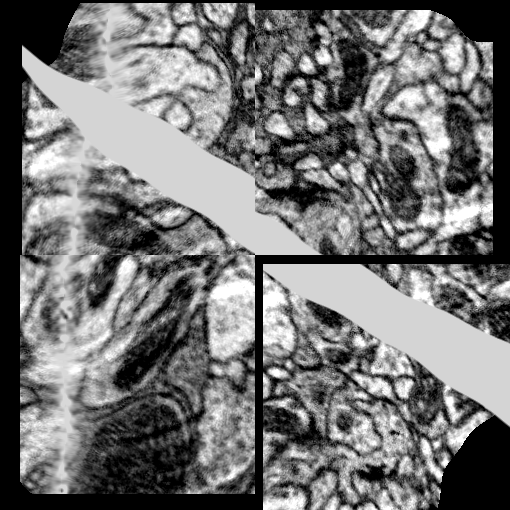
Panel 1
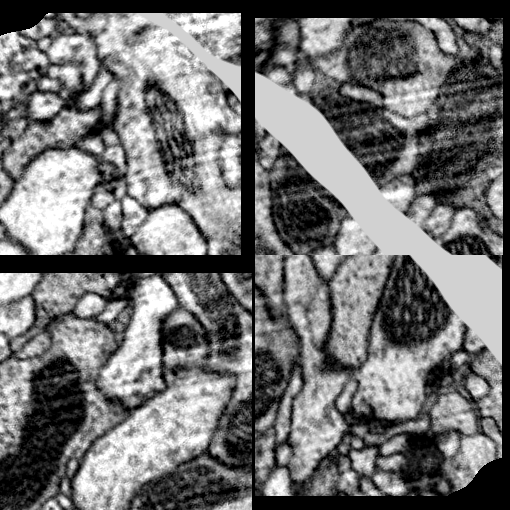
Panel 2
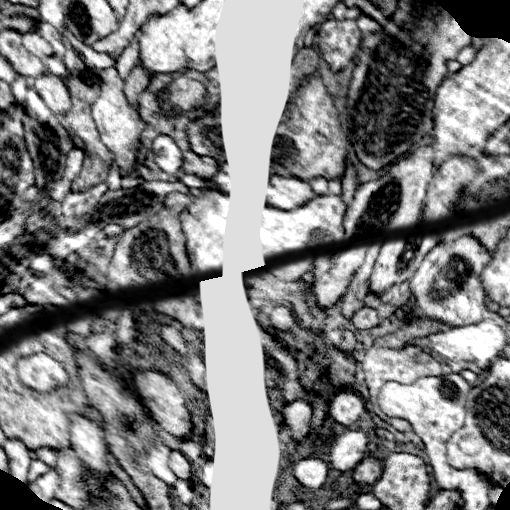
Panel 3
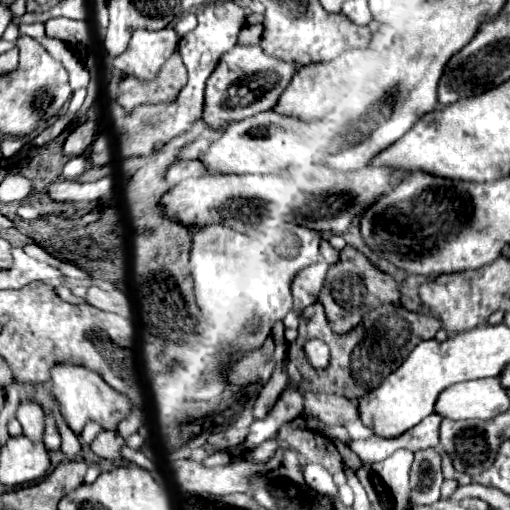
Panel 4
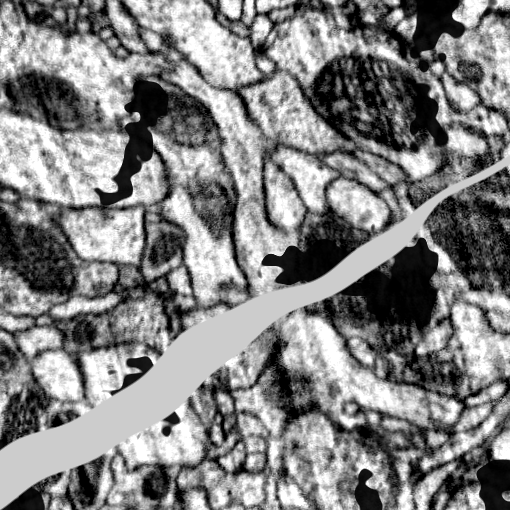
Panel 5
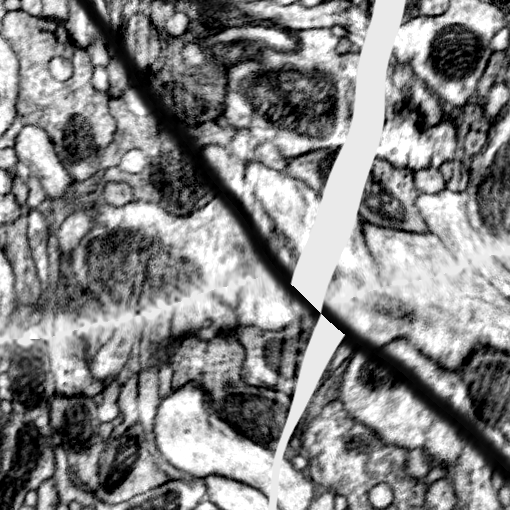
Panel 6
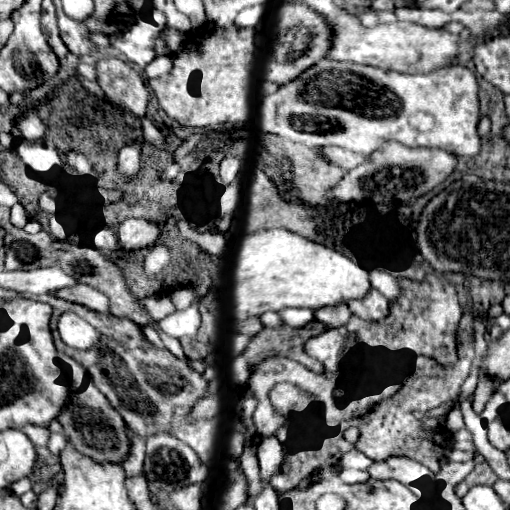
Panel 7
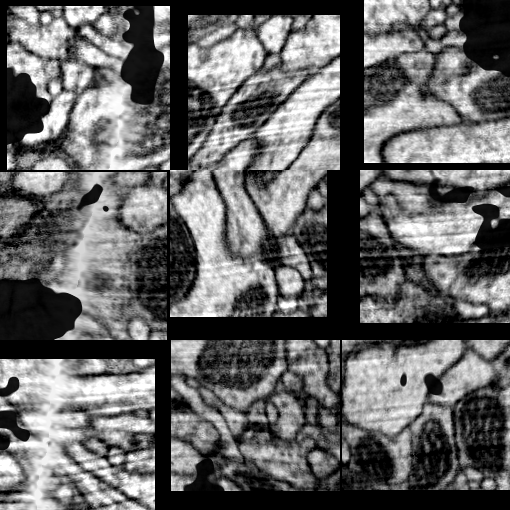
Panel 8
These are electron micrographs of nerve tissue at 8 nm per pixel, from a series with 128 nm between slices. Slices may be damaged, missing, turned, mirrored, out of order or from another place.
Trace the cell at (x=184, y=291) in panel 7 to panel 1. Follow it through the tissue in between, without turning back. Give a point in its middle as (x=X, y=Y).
(x=338, y=171)

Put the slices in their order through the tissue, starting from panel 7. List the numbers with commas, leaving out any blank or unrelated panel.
7, 1, 3, 4, 6, 8, 5, 2

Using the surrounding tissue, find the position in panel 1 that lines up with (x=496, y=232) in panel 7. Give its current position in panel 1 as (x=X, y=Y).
(x=129, y=482)

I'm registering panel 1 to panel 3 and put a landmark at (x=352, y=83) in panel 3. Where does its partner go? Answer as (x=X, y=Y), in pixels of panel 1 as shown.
(x=185, y=460)

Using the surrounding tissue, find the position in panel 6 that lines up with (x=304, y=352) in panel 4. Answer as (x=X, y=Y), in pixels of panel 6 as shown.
(x=195, y=343)

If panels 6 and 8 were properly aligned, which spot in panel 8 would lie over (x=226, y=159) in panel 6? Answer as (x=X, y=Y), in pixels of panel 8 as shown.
(x=160, y=191)

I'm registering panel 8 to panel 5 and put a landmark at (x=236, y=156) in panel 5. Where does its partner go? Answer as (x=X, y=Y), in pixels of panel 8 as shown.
(x=268, y=168)

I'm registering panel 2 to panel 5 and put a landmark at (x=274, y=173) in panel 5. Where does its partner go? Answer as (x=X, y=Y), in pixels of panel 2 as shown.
(x=295, y=292)

